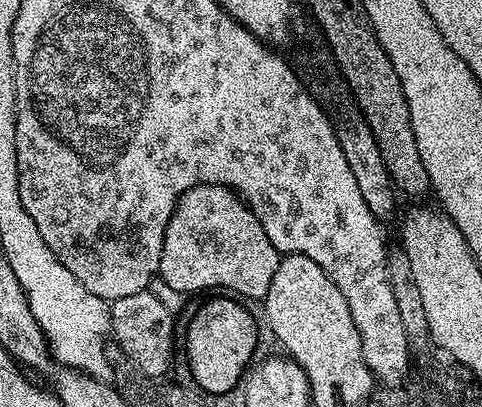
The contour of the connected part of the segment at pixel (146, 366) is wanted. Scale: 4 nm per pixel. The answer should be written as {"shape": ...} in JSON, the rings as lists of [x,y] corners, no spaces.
{"shape":[[[149,290],[135,292],[117,299],[110,304],[112,327],[110,329],[116,346],[121,349],[147,375],[154,379],[162,378],[171,365],[173,353],[174,314],[151,294]]]}

